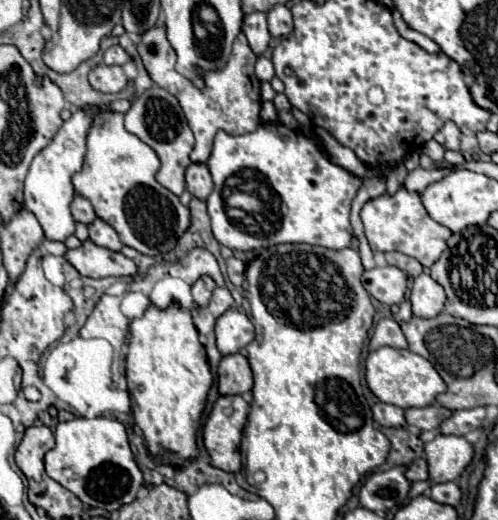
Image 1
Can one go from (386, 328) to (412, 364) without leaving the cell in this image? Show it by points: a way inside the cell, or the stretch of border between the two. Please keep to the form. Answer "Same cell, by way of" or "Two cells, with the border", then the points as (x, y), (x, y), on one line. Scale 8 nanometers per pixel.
Two cells, with the border (368, 351), (376, 351), (384, 346), (392, 346), (392, 348), (399, 349), (408, 349)

